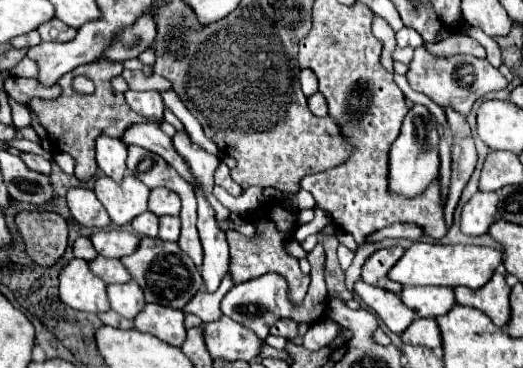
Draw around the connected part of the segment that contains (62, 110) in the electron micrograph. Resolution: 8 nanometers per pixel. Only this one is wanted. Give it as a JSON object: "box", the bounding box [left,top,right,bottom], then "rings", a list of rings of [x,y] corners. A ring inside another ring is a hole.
{"box":[30,59,156,183],"rings":[[[100,59],[100,61],[94,61],[94,63],[88,63],[88,65],[82,65],[70,73],[66,73],[58,85],[62,87],[62,95],[54,101],[46,101],[46,99],[32,99],[30,101],[30,107],[32,111],[38,115],[40,123],[46,127],[48,131],[48,137],[52,141],[52,145],[58,149],[58,151],[64,151],[64,153],[70,153],[74,159],[76,159],[76,177],[78,181],[86,183],[90,181],[96,171],[98,171],[98,165],[96,165],[96,159],[94,159],[94,149],[96,149],[96,137],[98,135],[108,135],[108,137],[116,137],[120,139],[120,135],[124,135],[124,131],[132,125],[132,123],[148,123],[148,121],[156,121],[156,119],[144,119],[142,115],[136,115],[126,99],[124,99],[123,93],[118,93],[113,90],[110,81],[120,75],[124,71],[124,67],[120,63],[110,63],[106,59]],[[76,75],[86,75],[88,79],[94,81],[96,85],[96,93],[94,95],[80,95],[72,89],[72,79]]]}

